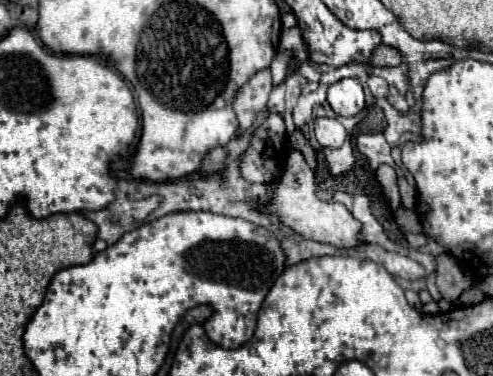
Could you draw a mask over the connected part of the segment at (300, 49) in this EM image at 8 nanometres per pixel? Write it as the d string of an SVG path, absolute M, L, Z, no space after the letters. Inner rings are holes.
M298 27L282 29L280 49L286 49L286 51L288 51L288 49L292 49L292 51L296 51L296 65L308 59L306 45L304 45L304 41L302 41L302 35L300 35L300 29L298 29Z

